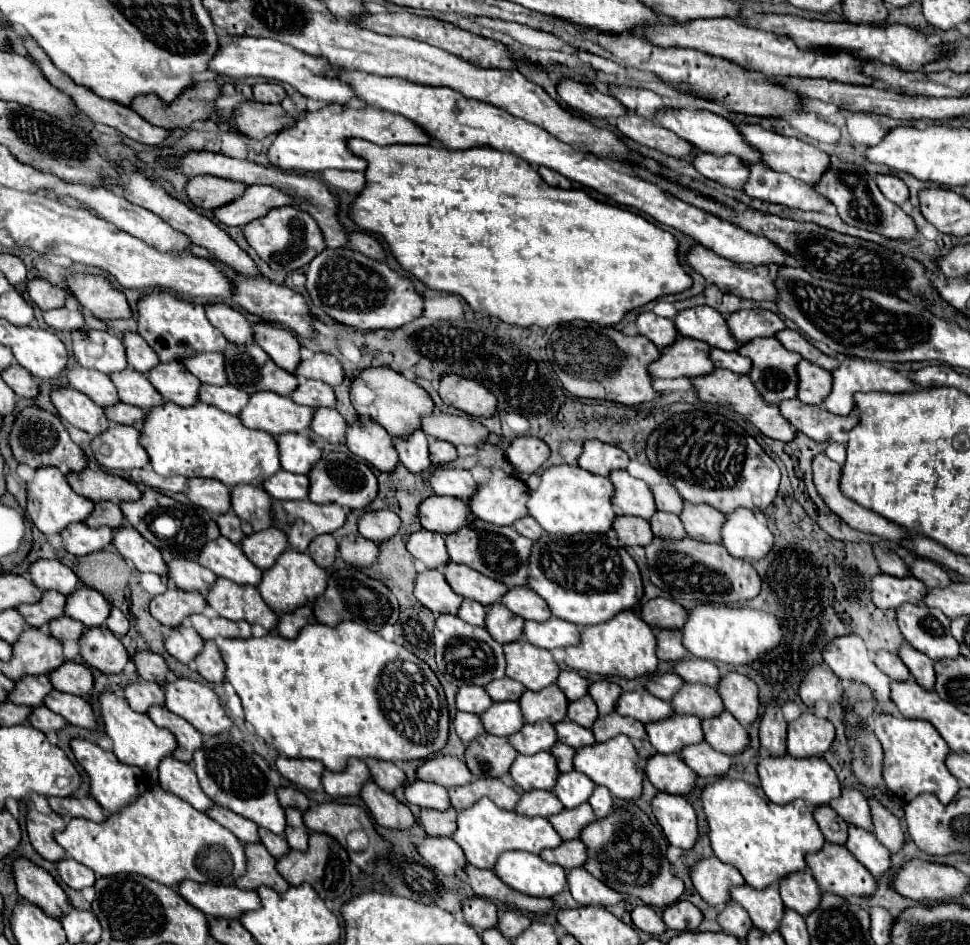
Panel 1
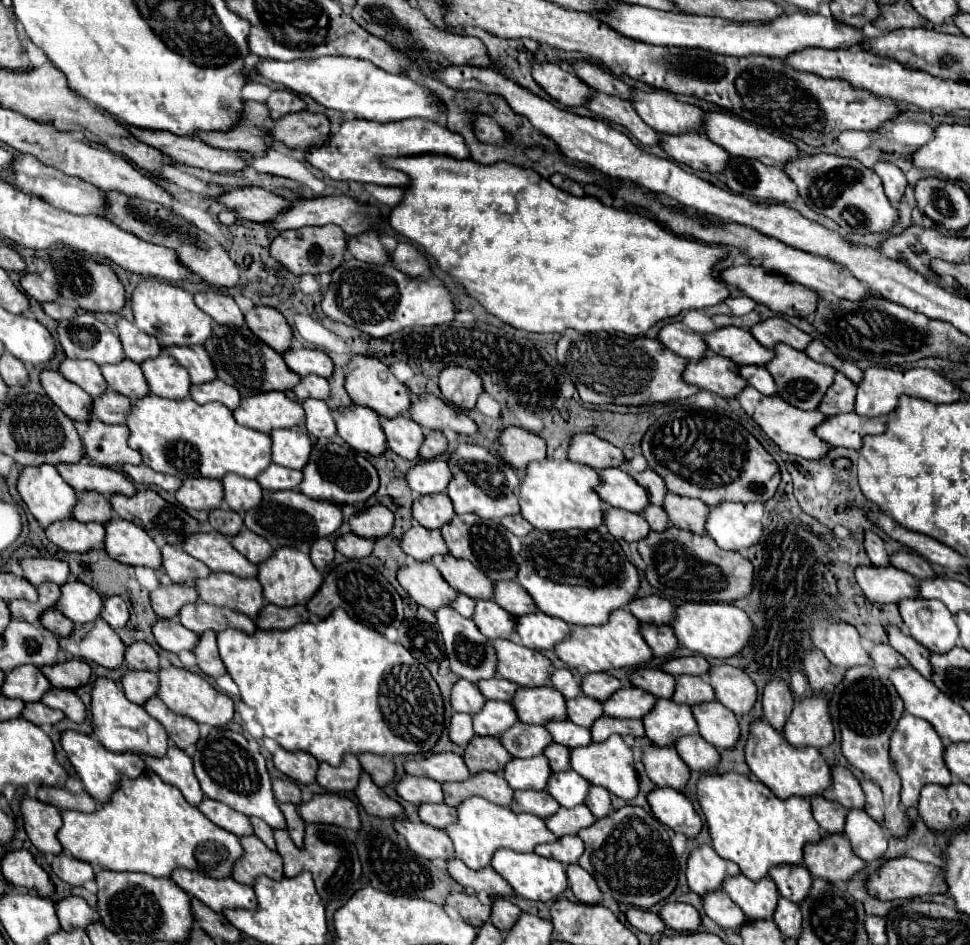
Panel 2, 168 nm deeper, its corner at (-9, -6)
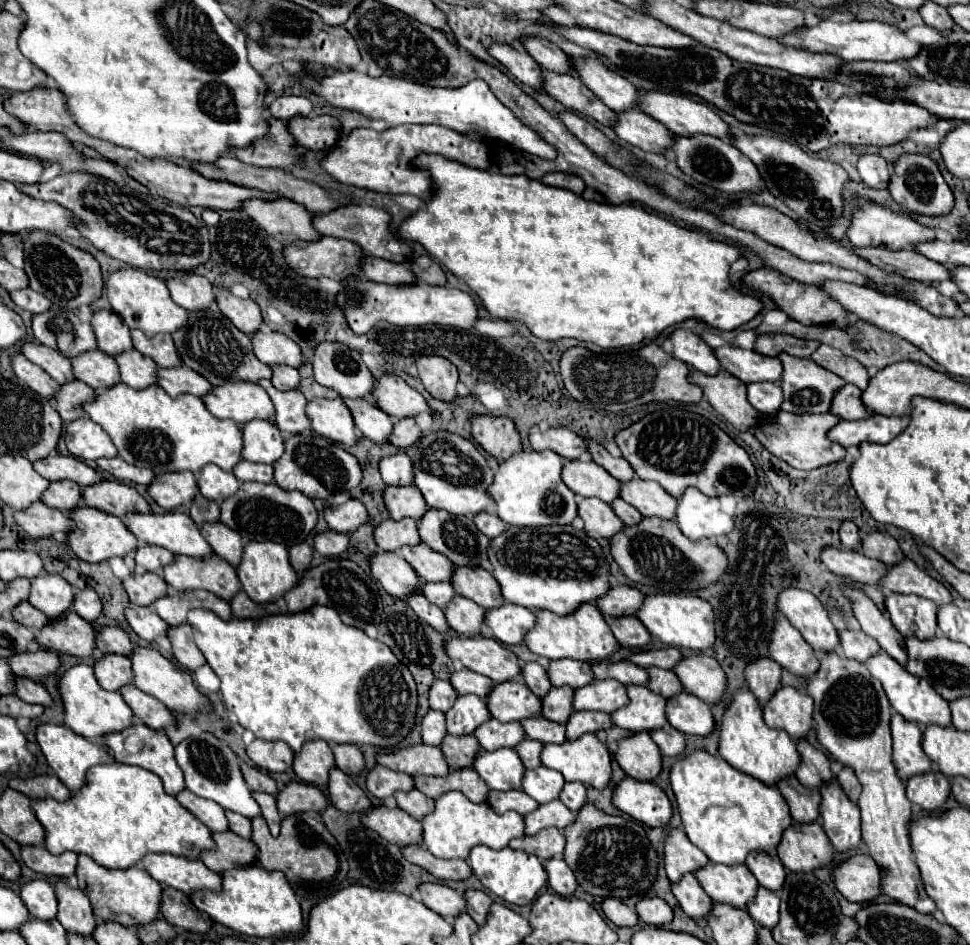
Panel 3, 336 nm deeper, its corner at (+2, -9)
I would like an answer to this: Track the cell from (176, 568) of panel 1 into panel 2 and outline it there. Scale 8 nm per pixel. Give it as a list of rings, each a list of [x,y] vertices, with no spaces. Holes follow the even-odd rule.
[[[165,545],[161,549],[163,569],[173,583],[193,583],[197,577],[207,577],[211,571],[205,563],[199,563],[195,557],[187,555],[183,549]]]

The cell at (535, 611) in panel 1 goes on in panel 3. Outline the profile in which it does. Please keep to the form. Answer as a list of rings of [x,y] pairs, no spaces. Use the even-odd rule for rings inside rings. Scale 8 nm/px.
[[[456,568],[454,576],[452,576],[452,584],[460,592],[460,596],[466,596],[466,598],[474,600],[478,606],[482,606],[486,610],[500,608],[506,602],[502,598],[500,584],[486,570]]]

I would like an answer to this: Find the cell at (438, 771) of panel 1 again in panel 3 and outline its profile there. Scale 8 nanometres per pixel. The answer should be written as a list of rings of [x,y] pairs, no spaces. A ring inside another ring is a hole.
[[[426,744],[402,748],[402,750],[390,752],[390,754],[380,754],[380,756],[376,756],[376,760],[380,766],[386,766],[392,770],[410,774],[410,776],[418,776],[418,774],[448,776],[448,772],[450,772],[442,750],[434,748],[434,746],[426,746]]]

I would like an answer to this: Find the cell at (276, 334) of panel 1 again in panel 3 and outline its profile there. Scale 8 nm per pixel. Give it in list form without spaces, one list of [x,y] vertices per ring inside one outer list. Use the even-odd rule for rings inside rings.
[[[230,292],[218,294],[216,300],[218,300],[218,306],[220,306],[222,314],[224,314],[238,330],[242,330],[244,334],[252,336],[252,334],[256,334],[256,332],[264,326],[260,306],[258,306],[254,300],[250,300],[250,298],[248,298],[248,300],[240,300],[240,298],[232,296]]]

